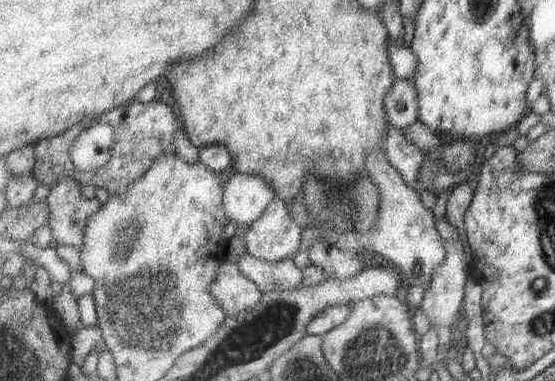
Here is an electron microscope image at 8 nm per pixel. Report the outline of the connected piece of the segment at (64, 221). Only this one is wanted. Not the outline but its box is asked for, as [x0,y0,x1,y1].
[46,176,102,247]

